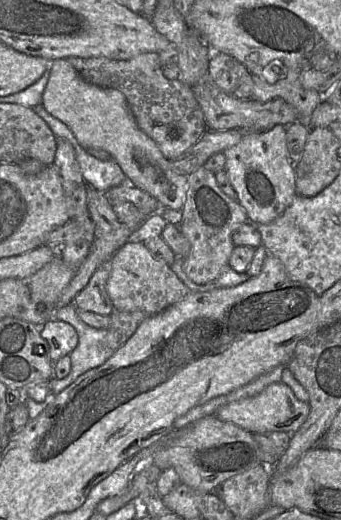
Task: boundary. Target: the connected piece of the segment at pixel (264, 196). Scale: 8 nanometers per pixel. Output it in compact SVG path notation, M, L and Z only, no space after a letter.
M277 124L269 130L249 131L223 153L231 186L249 222L269 224L277 219L292 203L296 194L295 163L287 149L286 126Z

